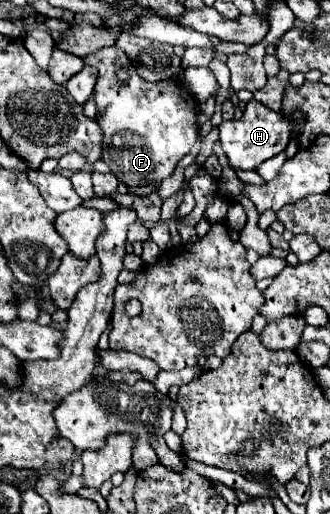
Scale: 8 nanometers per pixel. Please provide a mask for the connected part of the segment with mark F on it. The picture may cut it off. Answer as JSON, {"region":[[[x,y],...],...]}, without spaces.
{"region":[[[115,46],[103,48],[83,60],[99,70],[93,98],[99,110],[95,120],[105,136],[103,162],[127,186],[161,186],[199,140],[197,100],[187,88],[169,80],[157,84],[145,82],[129,62],[121,62],[129,58]]]}

